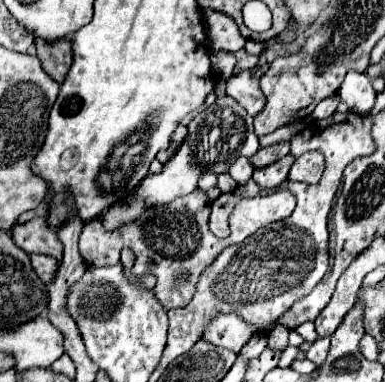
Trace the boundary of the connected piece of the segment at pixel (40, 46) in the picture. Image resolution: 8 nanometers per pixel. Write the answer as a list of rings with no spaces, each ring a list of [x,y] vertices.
[[[68,37],[54,41],[54,43],[46,43],[44,39],[36,39],[36,49],[38,49],[38,59],[42,63],[42,69],[46,69],[46,73],[62,83],[62,79],[66,77],[66,69],[70,69],[72,63],[72,41]]]

